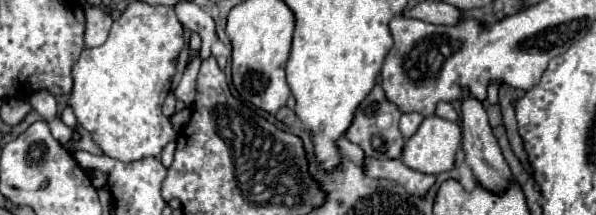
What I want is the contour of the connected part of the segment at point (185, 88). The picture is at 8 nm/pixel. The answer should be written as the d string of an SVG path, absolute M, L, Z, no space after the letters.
M195 57L191 61L191 65L187 65L181 83L173 89L173 97L181 99L185 103L185 107L189 107L189 109L193 107L193 99L195 99L195 81L197 81L199 65L201 65L201 61L199 61L199 57Z

